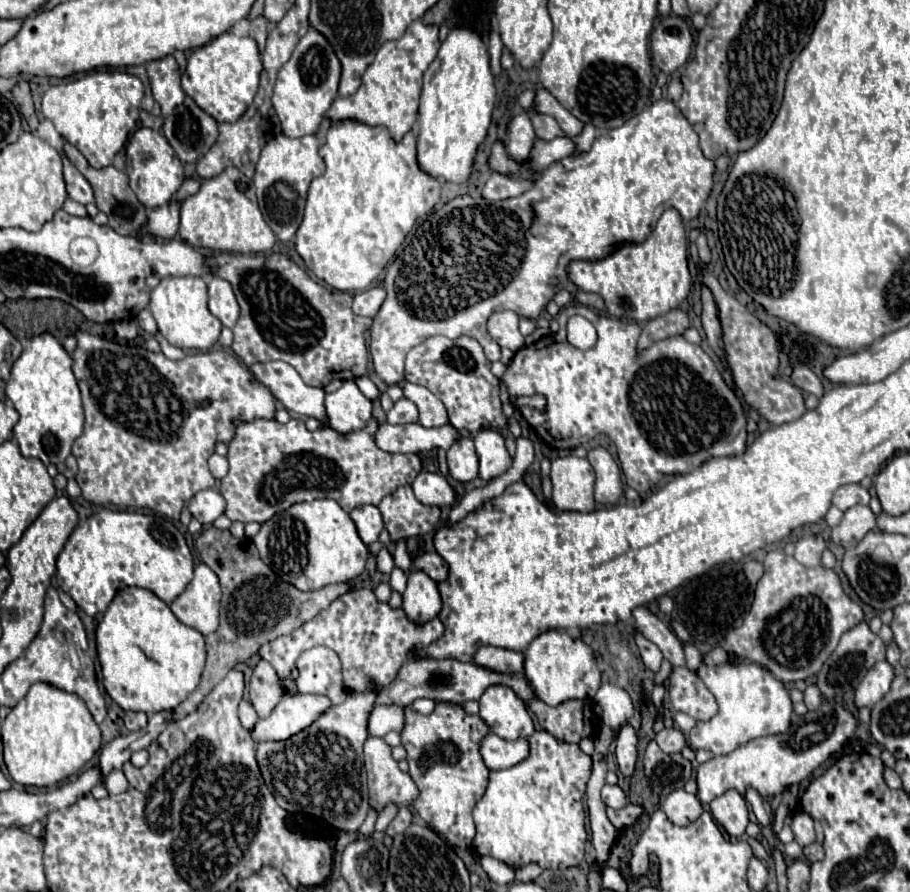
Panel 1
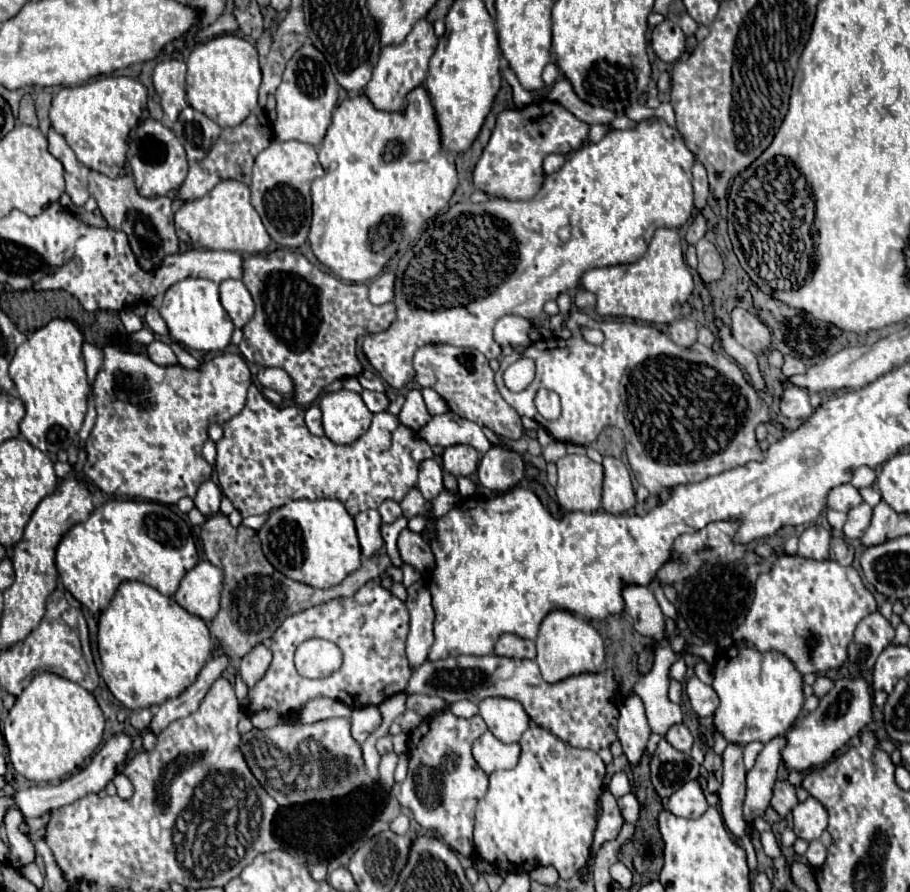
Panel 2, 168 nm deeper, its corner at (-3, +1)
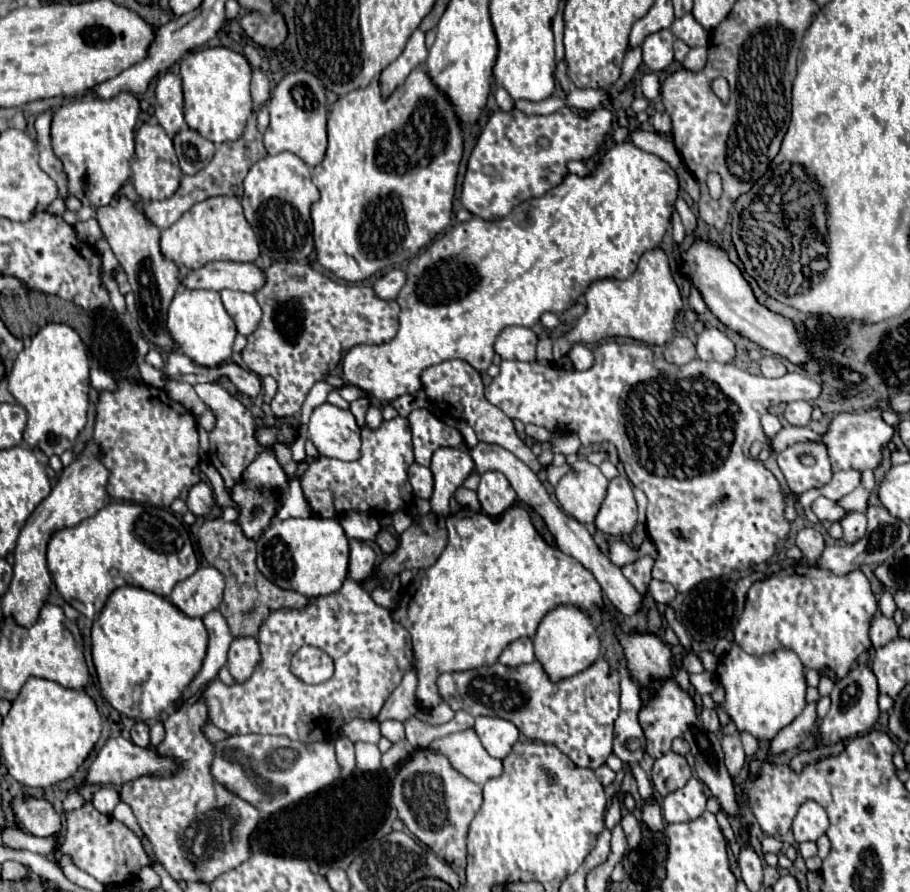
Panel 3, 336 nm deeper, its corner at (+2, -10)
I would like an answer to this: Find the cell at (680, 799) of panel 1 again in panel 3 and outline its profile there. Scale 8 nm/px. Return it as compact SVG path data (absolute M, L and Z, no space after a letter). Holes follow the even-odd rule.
M690 778L688 784L662 800L662 816L668 824L672 822L692 822L702 816L706 808L706 796L702 784L696 778Z

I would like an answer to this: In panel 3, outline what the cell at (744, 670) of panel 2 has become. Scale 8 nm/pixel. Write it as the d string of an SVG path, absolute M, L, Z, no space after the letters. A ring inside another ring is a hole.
M734 644L732 650L720 660L716 676L726 692L722 710L736 724L738 732L748 732L756 740L772 740L806 706L804 666L792 650L778 650L756 658Z

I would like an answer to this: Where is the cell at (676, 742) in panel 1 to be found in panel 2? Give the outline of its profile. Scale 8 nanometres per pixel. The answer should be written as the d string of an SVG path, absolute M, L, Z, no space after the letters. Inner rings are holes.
M673 725L673 729L669 729L669 733L665 735L665 739L679 751L683 753L689 753L691 751L691 745L693 745L693 735L691 731L685 727L685 725Z

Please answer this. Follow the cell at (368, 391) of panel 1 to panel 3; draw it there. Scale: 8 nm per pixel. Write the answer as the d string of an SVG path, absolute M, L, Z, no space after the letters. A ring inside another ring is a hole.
M368 406L368 410L366 410L366 426L368 428L378 428L382 424L382 408L378 408L378 406Z

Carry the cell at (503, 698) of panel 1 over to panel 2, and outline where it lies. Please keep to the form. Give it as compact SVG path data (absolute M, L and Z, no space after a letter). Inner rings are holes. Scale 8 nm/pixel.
M487 697L479 703L479 715L487 723L489 731L503 743L517 743L529 727L529 715L523 705L513 699Z

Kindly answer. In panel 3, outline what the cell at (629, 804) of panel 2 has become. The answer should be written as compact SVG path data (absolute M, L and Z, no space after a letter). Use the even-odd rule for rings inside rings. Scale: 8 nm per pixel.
M626 812L620 820L620 826L624 828L626 832L626 838L628 838L628 846L630 848L636 848L640 844L640 824L638 820L632 816L632 812Z

